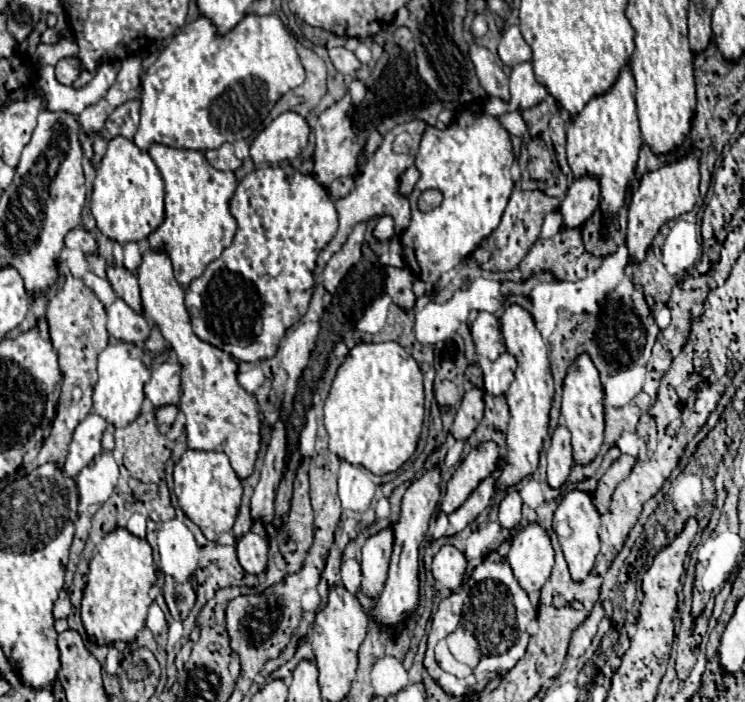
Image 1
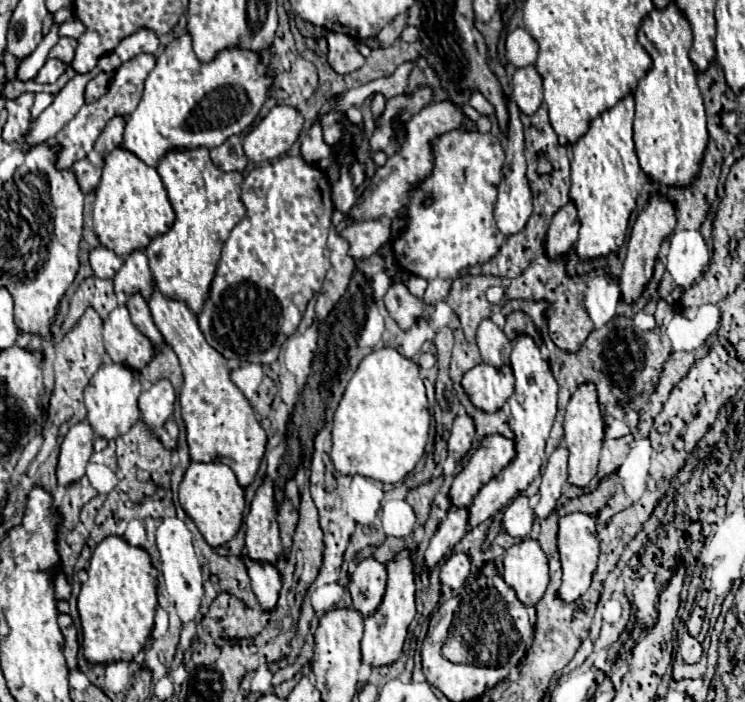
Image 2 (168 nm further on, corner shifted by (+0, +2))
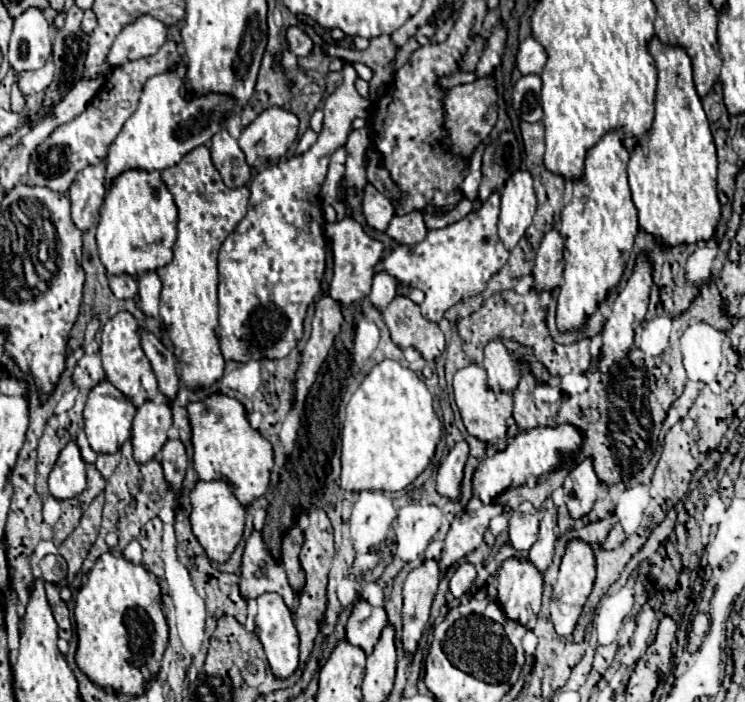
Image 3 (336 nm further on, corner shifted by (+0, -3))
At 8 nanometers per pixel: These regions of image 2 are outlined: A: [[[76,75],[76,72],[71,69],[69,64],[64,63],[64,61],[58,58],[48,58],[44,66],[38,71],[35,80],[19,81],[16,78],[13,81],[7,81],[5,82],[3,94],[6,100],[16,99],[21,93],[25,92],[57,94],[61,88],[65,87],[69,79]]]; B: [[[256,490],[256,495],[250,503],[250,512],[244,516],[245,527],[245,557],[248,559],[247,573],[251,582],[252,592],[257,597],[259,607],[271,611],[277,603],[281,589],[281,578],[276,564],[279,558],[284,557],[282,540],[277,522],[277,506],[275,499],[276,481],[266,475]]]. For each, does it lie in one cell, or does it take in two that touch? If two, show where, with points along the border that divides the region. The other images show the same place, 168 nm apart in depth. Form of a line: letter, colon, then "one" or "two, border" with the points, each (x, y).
A: two, border (69, 66), (53, 83), (42, 83), (34, 80)
B: two, border (248, 560), (269, 561), (275, 566)

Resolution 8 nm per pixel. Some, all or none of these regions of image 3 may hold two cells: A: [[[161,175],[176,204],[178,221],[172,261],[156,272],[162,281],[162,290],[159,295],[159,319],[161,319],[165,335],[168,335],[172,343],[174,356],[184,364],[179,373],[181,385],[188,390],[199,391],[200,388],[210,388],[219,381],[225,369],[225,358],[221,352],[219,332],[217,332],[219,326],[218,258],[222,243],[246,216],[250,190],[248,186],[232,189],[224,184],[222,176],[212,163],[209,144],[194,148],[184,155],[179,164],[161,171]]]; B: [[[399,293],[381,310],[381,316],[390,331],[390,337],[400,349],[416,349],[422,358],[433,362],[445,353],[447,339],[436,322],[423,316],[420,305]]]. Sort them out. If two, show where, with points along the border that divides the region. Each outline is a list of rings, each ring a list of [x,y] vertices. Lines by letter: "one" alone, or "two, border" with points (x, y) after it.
A: one
B: one

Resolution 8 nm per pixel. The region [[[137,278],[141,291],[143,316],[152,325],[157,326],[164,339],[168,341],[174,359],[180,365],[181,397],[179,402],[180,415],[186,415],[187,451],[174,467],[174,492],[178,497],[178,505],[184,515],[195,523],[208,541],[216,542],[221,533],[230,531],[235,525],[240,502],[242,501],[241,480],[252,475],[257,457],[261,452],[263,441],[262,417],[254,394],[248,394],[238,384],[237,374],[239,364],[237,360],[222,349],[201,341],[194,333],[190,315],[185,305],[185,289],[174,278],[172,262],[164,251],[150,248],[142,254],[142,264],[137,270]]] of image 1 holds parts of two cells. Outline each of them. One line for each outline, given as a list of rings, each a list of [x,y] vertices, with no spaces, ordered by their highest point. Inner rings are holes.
[[[150,248],[142,254],[142,264],[137,270],[141,291],[143,316],[157,326],[168,341],[174,359],[180,365],[181,397],[180,415],[186,415],[187,446],[196,451],[224,453],[232,469],[243,480],[252,475],[263,441],[262,417],[254,394],[248,394],[238,384],[237,360],[222,349],[201,341],[194,333],[190,315],[185,305],[185,289],[174,278],[172,262],[164,251]]]
[[[188,448],[175,464],[173,474],[173,493],[178,497],[180,509],[202,530],[208,541],[216,542],[221,533],[232,529],[239,513],[243,486],[224,453]]]

